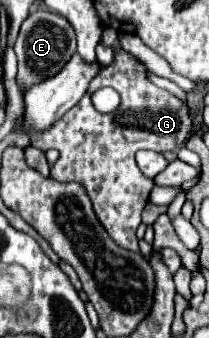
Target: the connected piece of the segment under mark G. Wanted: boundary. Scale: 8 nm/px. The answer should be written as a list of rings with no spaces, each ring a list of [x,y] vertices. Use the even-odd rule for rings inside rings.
[[[119,47],[119,49],[115,49],[113,63],[101,67],[97,77],[89,83],[89,91],[83,95],[83,99],[71,111],[67,111],[67,115],[63,115],[49,131],[45,131],[43,135],[37,135],[33,139],[33,147],[57,149],[59,159],[51,167],[51,177],[57,179],[59,183],[79,183],[87,191],[87,195],[93,203],[93,211],[95,211],[99,223],[109,233],[109,237],[119,247],[125,247],[127,251],[139,253],[135,231],[141,223],[141,211],[149,199],[149,193],[153,189],[154,182],[145,177],[137,167],[135,153],[139,149],[175,151],[177,147],[181,147],[191,137],[191,133],[193,133],[193,121],[191,121],[191,111],[189,111],[187,101],[181,101],[181,99],[177,99],[177,95],[155,87],[147,79],[147,67],[139,59],[135,59],[131,53],[127,53],[125,49]],[[101,87],[113,87],[121,95],[121,105],[113,113],[99,113],[91,103],[93,91],[97,91]]]

